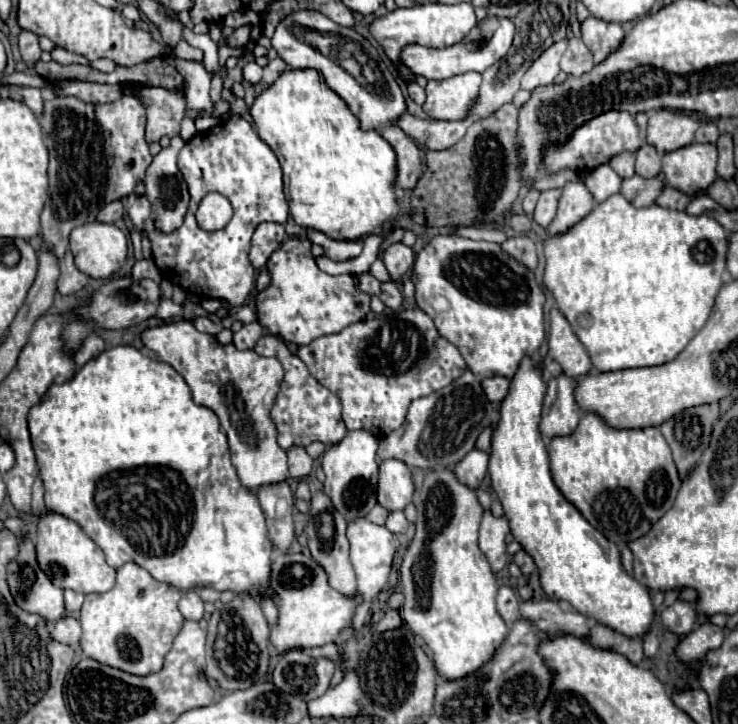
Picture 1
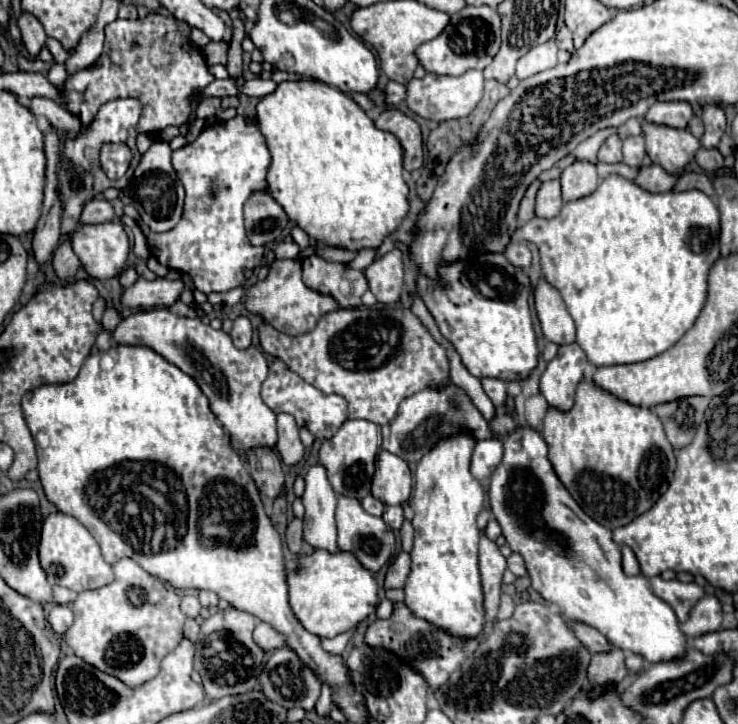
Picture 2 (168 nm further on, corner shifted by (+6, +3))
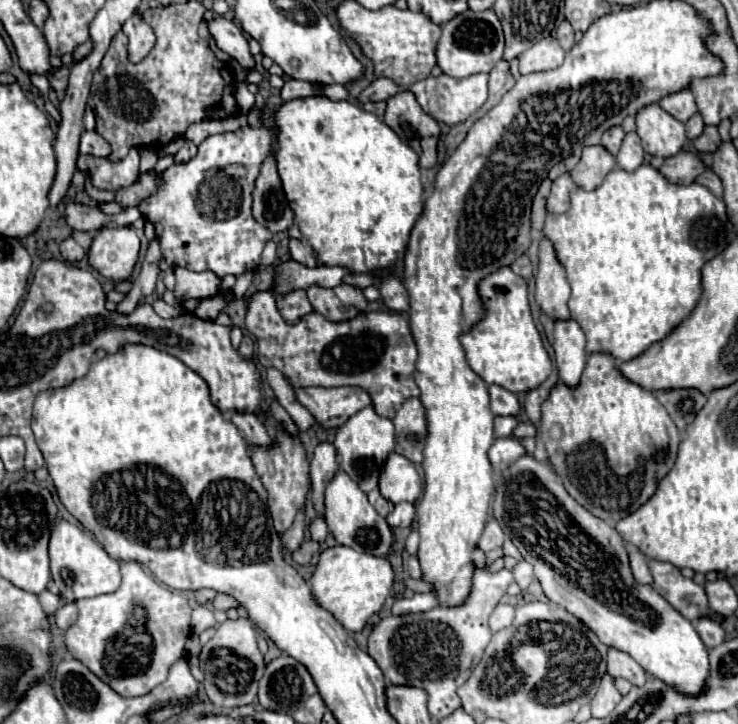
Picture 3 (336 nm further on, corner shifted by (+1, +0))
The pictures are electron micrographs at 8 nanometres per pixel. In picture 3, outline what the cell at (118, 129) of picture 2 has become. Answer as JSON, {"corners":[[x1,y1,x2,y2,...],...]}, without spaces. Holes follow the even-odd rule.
{"corners":[[139,148,130,149,126,161,122,161,122,171,120,165,110,165,110,161,102,161,102,157,94,155,80,155,78,171,82,171,96,189,118,191,132,185,134,179,140,175]]}

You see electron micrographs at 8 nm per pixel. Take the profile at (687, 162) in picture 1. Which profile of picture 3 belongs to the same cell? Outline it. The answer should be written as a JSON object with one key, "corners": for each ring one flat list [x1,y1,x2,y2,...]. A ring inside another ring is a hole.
{"corners":[[650,105,636,115,638,135,642,139,642,147,652,157,674,157,682,151,686,143,686,127,678,119,670,117,660,105]]}

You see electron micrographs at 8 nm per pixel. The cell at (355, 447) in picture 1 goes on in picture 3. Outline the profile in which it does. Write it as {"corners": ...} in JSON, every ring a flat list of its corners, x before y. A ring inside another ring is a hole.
{"corners":[[372,407,358,411,350,417,338,431,334,439,334,449,338,457,338,467,344,471,364,493,370,493,378,485,378,477,386,457,394,451,394,425,386,417,378,417]]}

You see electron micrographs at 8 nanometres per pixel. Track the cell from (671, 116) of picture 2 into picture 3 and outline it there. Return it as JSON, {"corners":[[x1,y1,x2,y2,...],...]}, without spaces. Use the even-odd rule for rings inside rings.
{"corners":[[682,91,682,93,674,93,670,97,664,97,660,101,660,107,666,113,670,113,674,119,682,121,682,123,686,123,698,111,696,99,694,99,694,95,690,91]]}

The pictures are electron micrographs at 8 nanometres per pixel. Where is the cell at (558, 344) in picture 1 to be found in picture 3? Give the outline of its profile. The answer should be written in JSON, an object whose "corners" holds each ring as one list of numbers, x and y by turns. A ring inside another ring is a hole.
{"corners":[[548,239,540,243,540,267,536,275,536,305,544,315,552,321,568,321,568,303,570,285,566,281,566,273,562,265,556,261,554,247]]}

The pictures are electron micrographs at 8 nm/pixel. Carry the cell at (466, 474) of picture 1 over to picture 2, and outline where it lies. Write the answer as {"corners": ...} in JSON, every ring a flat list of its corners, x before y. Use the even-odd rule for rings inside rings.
{"corners":[[497,438,477,442,471,460,471,472,477,480,489,478,503,458,503,442]]}

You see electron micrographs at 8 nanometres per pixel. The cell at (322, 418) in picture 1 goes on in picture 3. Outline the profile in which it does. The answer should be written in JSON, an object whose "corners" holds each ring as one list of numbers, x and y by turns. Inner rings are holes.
{"corners":[[302,387,294,389,296,401,304,405,324,429,342,427,352,415,370,405,366,391,354,387]]}

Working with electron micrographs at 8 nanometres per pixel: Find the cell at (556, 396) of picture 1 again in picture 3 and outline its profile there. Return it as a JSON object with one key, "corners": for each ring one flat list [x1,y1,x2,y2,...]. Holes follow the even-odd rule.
{"corners":[[558,321,554,325,554,351,560,383,574,389,586,367,584,333,576,321]]}

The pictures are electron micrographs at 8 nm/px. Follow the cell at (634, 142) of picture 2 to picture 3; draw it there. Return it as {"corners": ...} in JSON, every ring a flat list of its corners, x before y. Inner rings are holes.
{"corners":[[628,133,624,137,624,143,622,143,622,149,616,157,616,165,620,169,626,169,626,171,634,171,638,169,640,165,644,163,644,149,642,149,642,141,636,133]]}

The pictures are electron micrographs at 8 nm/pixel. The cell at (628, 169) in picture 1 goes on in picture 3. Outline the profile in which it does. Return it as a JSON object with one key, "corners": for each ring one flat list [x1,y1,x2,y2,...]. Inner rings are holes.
{"corners":[[614,127,614,129,608,129,604,135,602,135,602,147,606,151,610,151,614,157,618,155,620,147,622,147,622,141,624,141,624,131,622,127]]}

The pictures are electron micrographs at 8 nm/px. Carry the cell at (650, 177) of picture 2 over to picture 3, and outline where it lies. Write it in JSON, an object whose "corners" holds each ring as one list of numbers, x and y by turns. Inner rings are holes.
{"corners":[[678,153,674,157,668,157,662,167,660,167,660,173,670,181,670,183,676,183,676,185,690,185,694,181,694,177,698,177,698,173,702,173,706,167,704,163,692,155,692,153]]}

